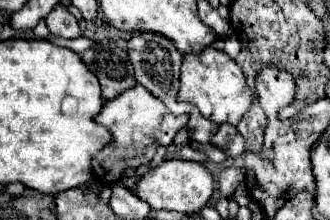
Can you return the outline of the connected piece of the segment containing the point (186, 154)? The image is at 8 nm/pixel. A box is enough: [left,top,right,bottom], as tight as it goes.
[174,146,206,162]

